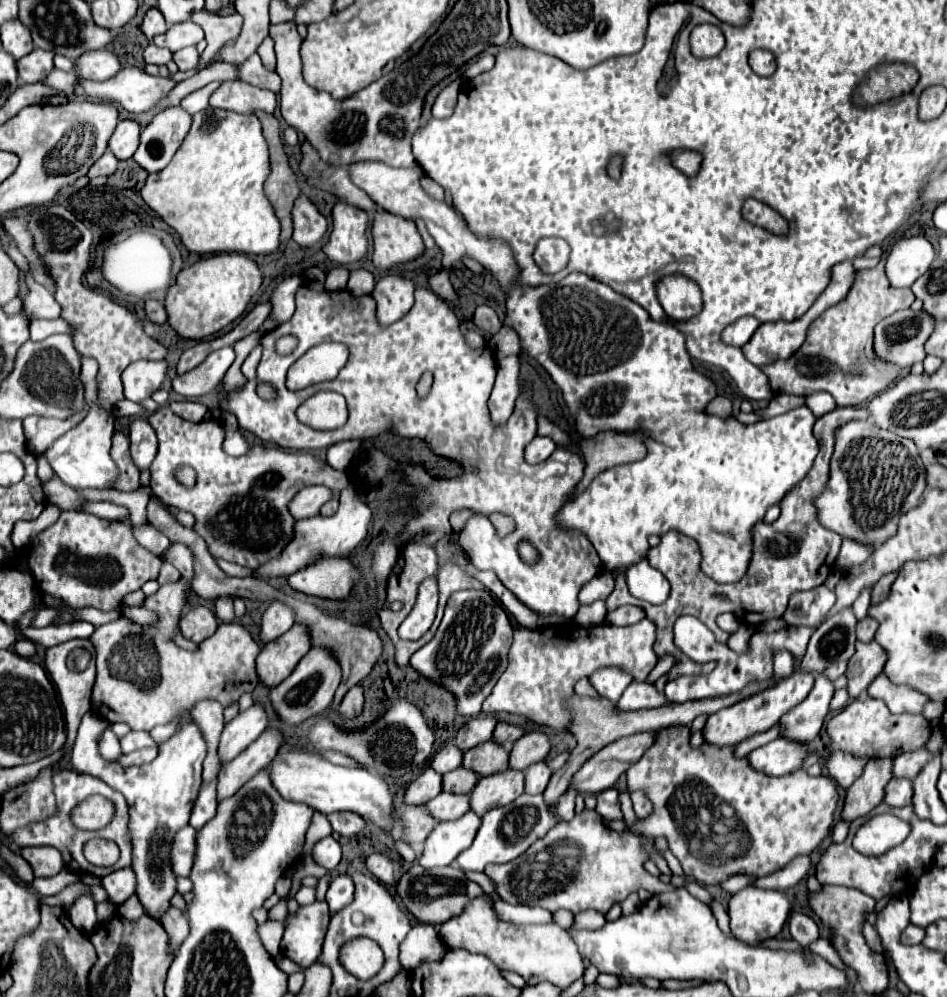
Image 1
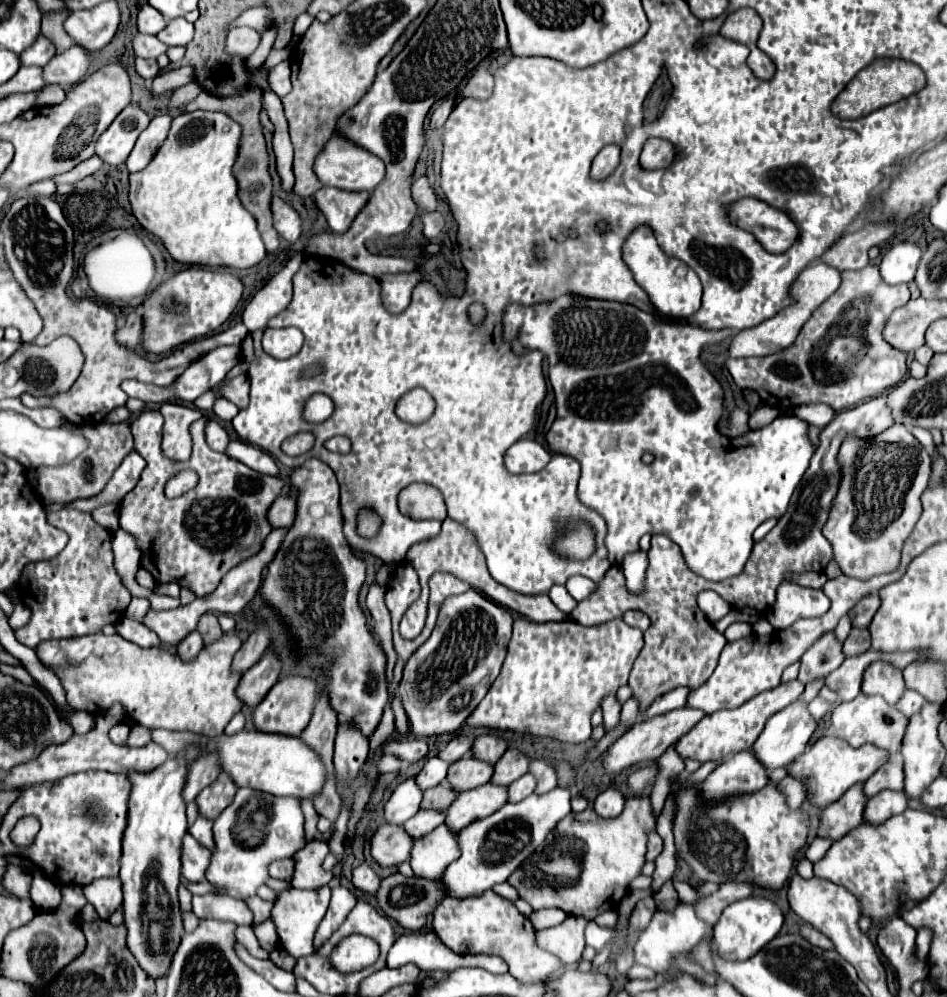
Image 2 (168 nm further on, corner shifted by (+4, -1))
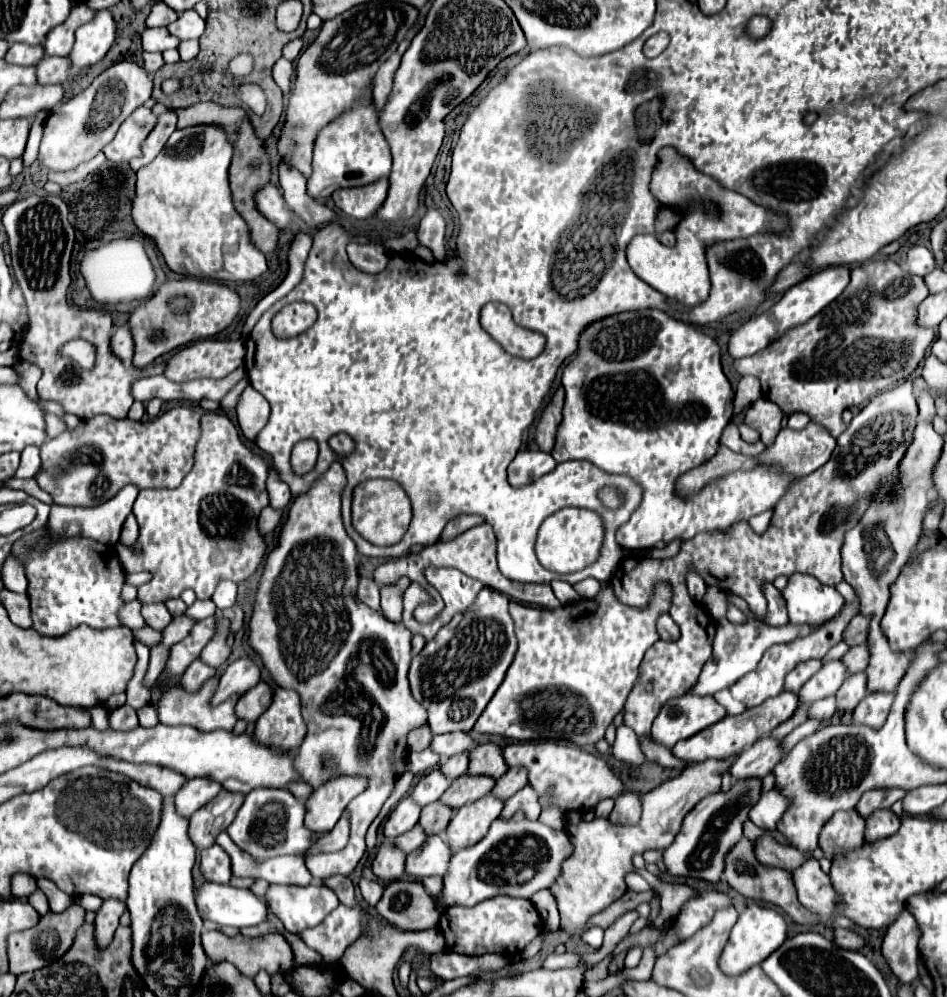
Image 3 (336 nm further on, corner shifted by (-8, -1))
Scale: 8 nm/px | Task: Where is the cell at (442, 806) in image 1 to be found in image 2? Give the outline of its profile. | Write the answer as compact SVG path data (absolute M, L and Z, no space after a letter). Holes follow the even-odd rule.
M418 811L414 817L410 817L404 823L404 831L412 837L412 839L420 839L426 833L430 833L434 827L444 823L446 813L436 813L436 811Z

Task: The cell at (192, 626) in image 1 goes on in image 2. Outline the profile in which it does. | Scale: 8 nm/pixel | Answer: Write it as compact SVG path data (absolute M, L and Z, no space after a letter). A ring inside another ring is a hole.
M192 631L192 633L178 645L176 653L178 653L178 657L180 657L182 661L192 661L192 659L200 653L200 649L202 649L202 637L198 635L198 631Z

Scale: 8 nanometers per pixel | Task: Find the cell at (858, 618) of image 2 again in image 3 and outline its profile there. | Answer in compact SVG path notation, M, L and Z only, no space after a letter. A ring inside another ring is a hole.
M856 615L844 631L844 641L850 647L862 645L868 641L868 629L870 629L870 615Z

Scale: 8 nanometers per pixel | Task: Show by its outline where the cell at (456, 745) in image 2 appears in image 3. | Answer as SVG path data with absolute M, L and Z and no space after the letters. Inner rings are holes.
M460 753L460 755L454 755L450 759L446 759L442 765L440 765L442 773L446 773L450 779L456 779L460 775L464 775L468 771L468 753Z

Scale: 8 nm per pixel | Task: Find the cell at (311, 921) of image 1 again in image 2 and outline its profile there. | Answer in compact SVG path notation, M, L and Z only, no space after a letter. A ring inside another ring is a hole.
M328 885L318 887L318 889L294 889L294 887L290 887L290 889L280 891L280 895L276 897L274 907L272 907L272 921L276 925L280 945L294 959L308 957L314 953L312 939L314 939L314 933L318 929L318 923L322 921L326 909L328 909L328 901L330 901L330 887Z

